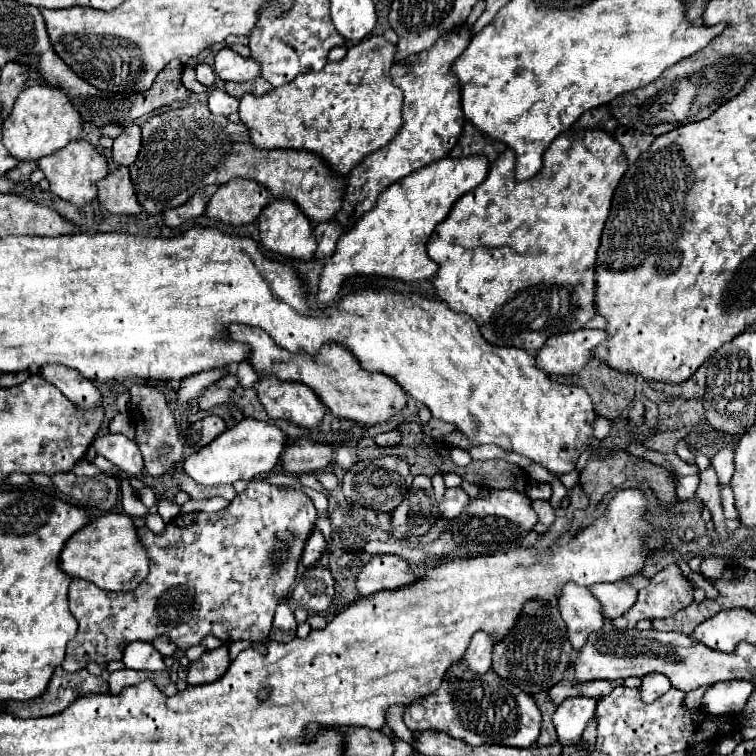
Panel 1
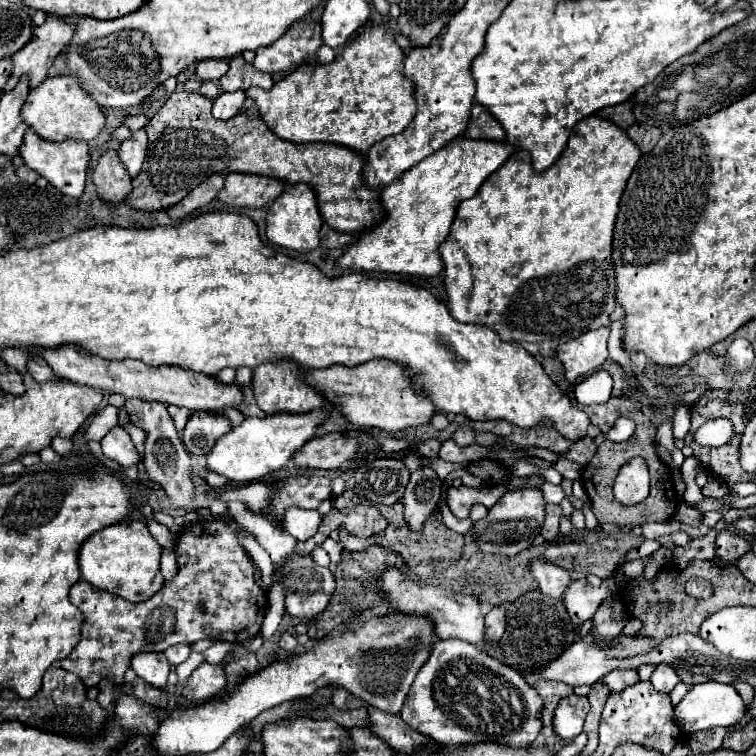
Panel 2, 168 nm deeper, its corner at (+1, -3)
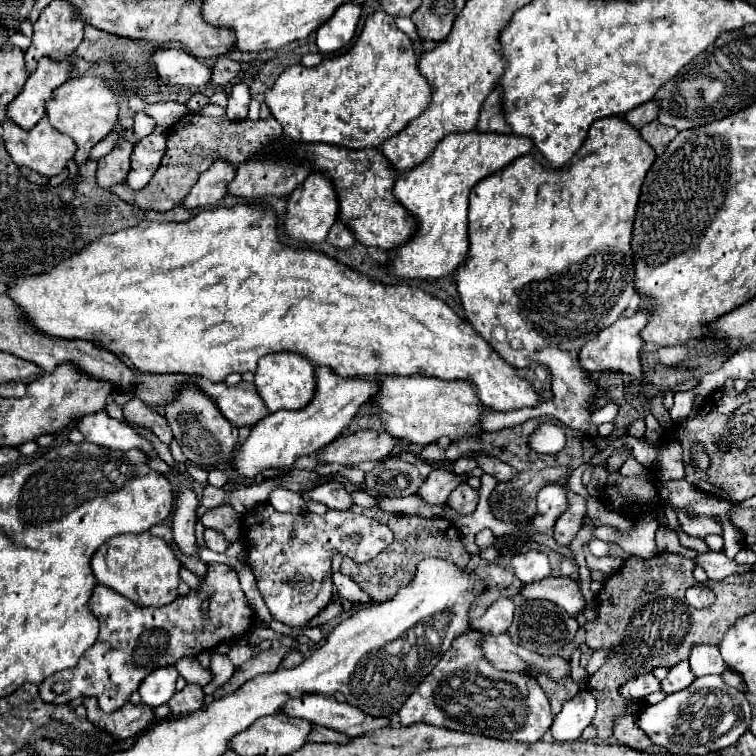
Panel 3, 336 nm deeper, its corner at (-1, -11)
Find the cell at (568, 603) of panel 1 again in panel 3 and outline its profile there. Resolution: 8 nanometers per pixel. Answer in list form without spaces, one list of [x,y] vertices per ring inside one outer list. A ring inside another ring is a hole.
[[[528,550],[528,552],[512,554],[510,564],[514,568],[514,574],[522,582],[536,582],[540,578],[550,576],[548,556],[544,552],[540,552],[540,550]]]

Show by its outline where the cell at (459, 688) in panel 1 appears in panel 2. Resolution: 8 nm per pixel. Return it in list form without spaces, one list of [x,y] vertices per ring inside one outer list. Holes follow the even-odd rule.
[[[440,640],[430,652],[430,658],[420,668],[410,694],[404,702],[404,722],[432,736],[440,746],[474,746],[484,740],[504,744],[510,748],[528,748],[536,740],[542,720],[540,720],[542,700],[538,692],[510,666],[498,662],[496,658],[480,652],[474,644],[464,640]]]

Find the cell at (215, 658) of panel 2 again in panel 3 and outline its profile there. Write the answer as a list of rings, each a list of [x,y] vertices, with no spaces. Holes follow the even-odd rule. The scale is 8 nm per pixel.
[[[270,640],[260,642],[258,646],[232,646],[228,652],[228,658],[232,660],[232,664],[238,668],[242,666],[246,660],[252,660],[258,652],[264,652],[266,648],[270,648]]]

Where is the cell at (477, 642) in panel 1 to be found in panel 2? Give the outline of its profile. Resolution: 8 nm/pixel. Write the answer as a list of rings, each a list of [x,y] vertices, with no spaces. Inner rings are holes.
[[[492,608],[486,614],[486,624],[484,632],[488,632],[488,644],[498,644],[498,640],[504,634],[504,610],[502,608]]]

